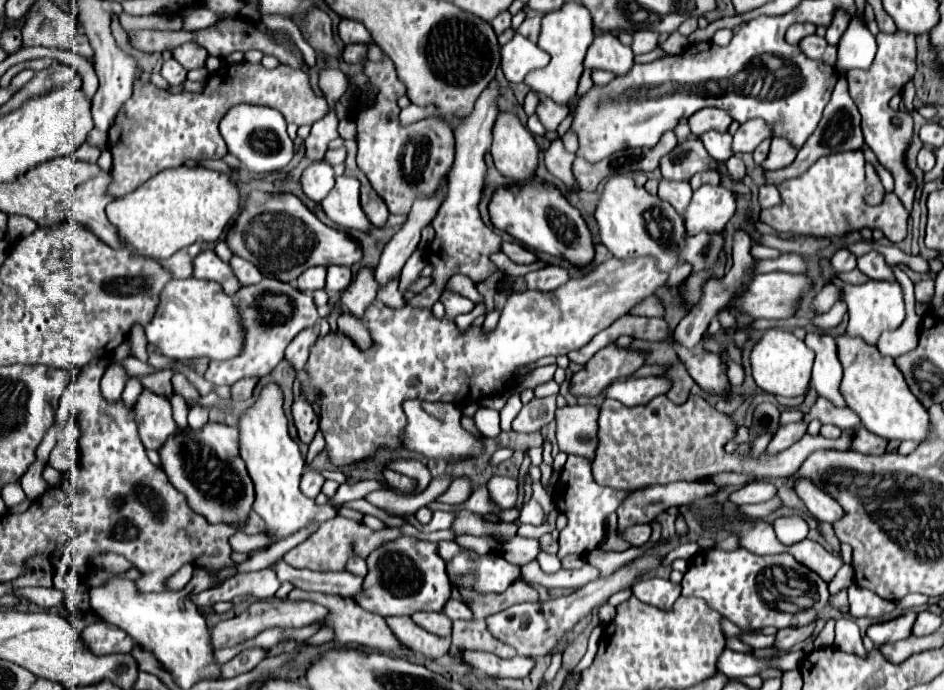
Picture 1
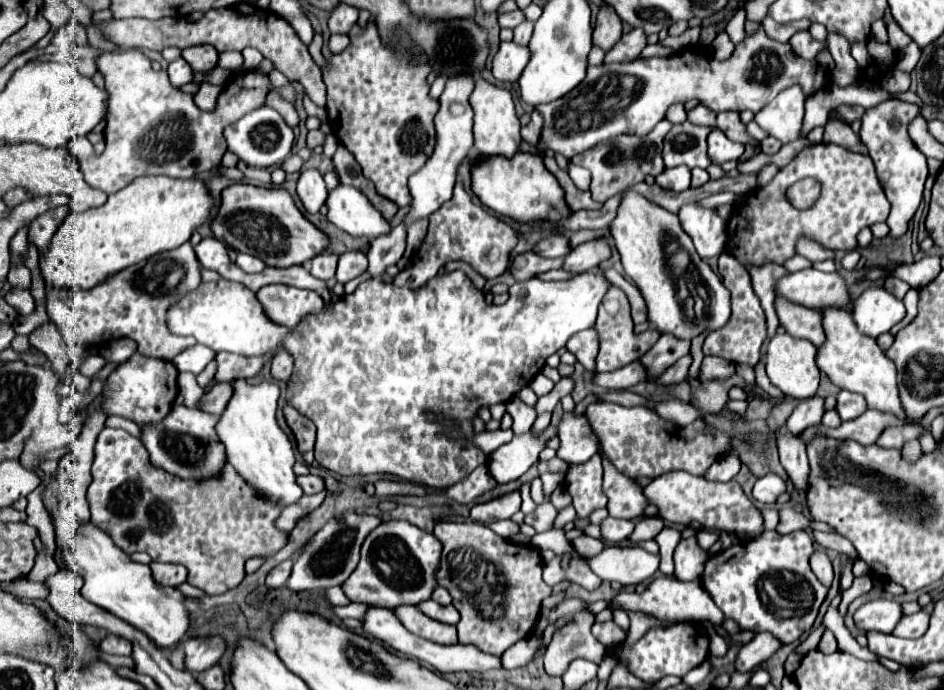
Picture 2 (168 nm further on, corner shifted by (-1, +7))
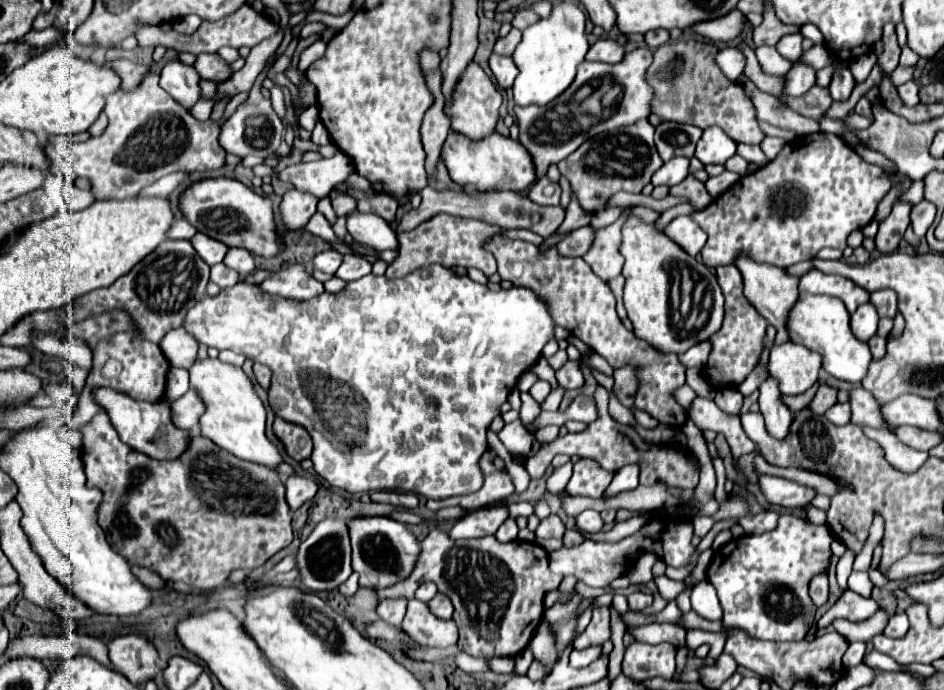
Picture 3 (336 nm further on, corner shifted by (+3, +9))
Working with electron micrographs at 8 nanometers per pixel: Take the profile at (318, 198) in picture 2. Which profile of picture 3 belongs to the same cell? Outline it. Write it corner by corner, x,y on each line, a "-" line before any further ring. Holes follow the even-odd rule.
295,188
289,190
283,196
281,206
279,206
285,226
289,230
301,230
309,222
309,218
315,214
317,202
319,202
319,198
315,198
313,194
303,194

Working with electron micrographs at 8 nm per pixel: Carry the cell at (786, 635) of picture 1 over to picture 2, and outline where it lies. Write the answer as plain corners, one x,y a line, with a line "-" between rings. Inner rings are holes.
759,632
753,636
751,642
747,642
741,648
735,666
739,672
749,672
757,664
769,660
781,646
783,646
783,642
777,636
773,636
771,632

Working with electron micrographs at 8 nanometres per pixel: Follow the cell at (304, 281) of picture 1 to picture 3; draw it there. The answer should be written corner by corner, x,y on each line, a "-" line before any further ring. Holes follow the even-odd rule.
325,250
325,252
317,254
313,262
315,262
315,268
319,268
319,270
323,270
323,272
327,272
327,274
333,276
337,272
337,268
341,266
341,260
343,260
341,252
337,252
337,250

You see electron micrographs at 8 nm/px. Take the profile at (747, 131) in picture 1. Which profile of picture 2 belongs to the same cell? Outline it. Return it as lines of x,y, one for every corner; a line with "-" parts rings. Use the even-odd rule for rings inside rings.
793,86
781,92
765,108
761,108
753,120
769,136
787,144
799,138
799,130
803,122
803,104
805,104
805,94
801,92
801,88

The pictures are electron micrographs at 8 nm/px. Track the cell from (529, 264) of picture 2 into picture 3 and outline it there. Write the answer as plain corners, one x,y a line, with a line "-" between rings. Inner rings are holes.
493,234
485,242
485,250
489,250
499,266
499,276
503,280
511,280
515,286
529,288
539,294
555,320
555,324
567,328
575,338
583,340
591,350
601,354
613,368
633,366
639,387
635,396
634,407
657,418
661,424
671,428
681,428
687,420
687,410
675,402
671,396
675,388
685,384
685,366
679,362
677,354
661,354
653,350
647,342
635,338
619,320
615,312
615,296
607,282
601,282
583,262
583,258
567,258
555,252
539,252
537,246
511,240
505,234

